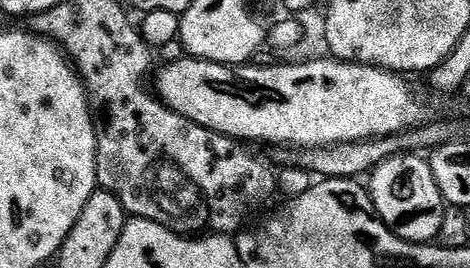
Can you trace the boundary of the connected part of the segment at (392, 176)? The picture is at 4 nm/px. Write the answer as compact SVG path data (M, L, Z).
M417 153L397 155L383 161L368 176L367 190L373 197L373 211L393 234L406 243L432 244L445 223L447 204L428 158Z

